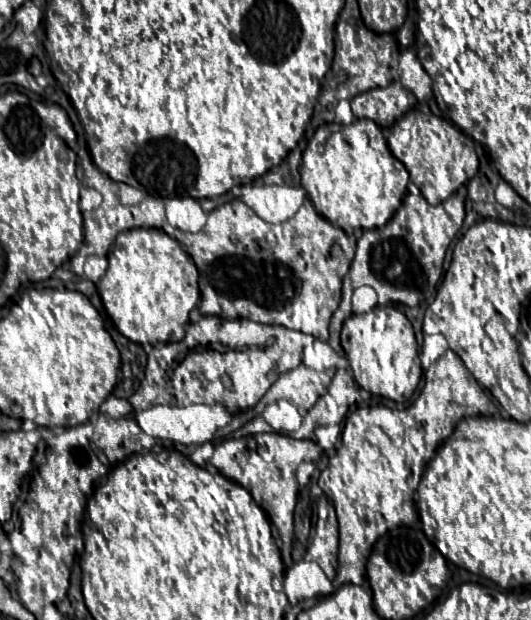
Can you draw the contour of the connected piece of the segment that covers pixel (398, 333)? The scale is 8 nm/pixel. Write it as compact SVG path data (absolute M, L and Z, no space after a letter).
M375 306L365 314L349 316L343 322L341 346L347 354L353 378L363 390L393 402L405 402L417 389L423 376L417 340L411 322L397 308Z

